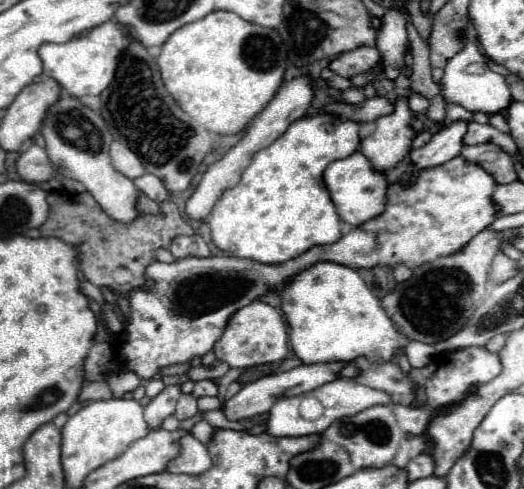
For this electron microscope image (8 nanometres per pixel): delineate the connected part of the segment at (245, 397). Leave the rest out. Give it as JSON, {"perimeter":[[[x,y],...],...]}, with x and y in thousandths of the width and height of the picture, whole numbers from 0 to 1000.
{"perimeter":[[[624,740],[624,744],[574,744],[567,753],[555,753],[548,761],[525,761],[525,765],[510,765],[498,769],[487,781],[468,785],[456,806],[448,806],[441,818],[433,818],[426,826],[426,843],[433,847],[437,859],[460,859],[460,855],[479,855],[502,843],[513,843],[521,830],[521,818],[532,814],[552,814],[552,810],[571,810],[582,806],[590,798],[601,798],[605,789],[616,789],[620,781],[635,781],[643,773],[651,773],[651,757],[655,757],[655,740]]]}

